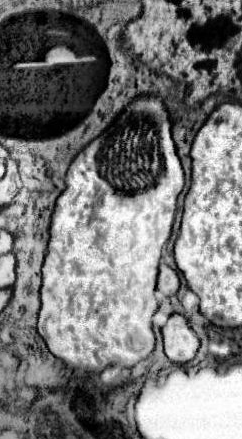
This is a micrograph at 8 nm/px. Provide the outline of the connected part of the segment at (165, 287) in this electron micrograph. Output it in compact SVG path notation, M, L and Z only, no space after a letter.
M160 263L160 269L158 269L158 281L156 281L156 289L170 297L170 295L176 295L180 287L180 279L178 279L178 273L174 269L170 269L166 263Z

